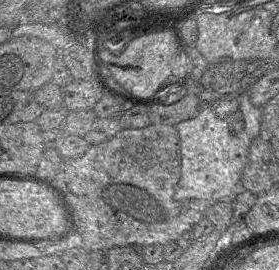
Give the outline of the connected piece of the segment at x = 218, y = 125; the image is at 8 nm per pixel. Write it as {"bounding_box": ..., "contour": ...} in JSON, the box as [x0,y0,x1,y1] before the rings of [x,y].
{"bounding_box":[175,92,262,202],"contour":[[[248,92],[240,96],[239,110],[245,121],[245,127],[239,134],[233,134],[230,131],[226,119],[220,118],[215,113],[213,106],[203,106],[195,117],[176,125],[181,143],[181,178],[175,191],[176,200],[206,199],[210,202],[232,200],[241,190],[240,179],[248,161],[250,145],[260,135],[262,110],[251,103]]]}

